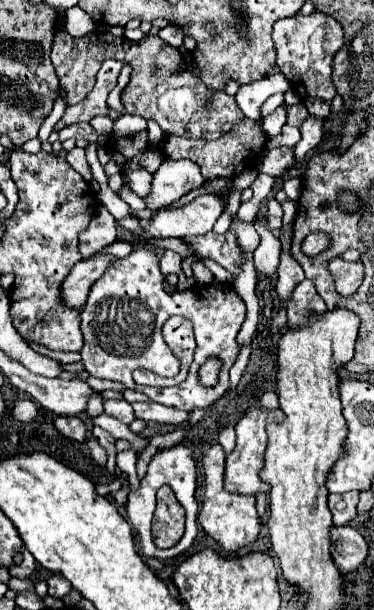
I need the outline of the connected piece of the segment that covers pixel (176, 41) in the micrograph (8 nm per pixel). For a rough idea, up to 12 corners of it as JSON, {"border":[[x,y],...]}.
{"border":[[168,25],[158,33],[168,45],[180,47],[184,31]]}

